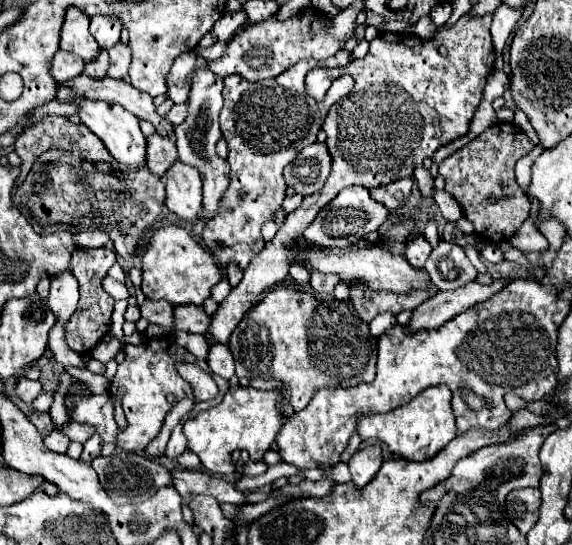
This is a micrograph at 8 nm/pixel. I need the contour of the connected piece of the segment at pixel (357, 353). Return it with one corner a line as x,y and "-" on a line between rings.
276,288
268,292
234,328
228,348
234,356
236,376
244,380
280,380
290,390
290,406
298,412
308,406
310,398
320,386
340,386
352,388
360,382
370,382
374,378
376,366
376,338
370,334
368,324
362,322
350,304
328,296
318,296
312,290
298,288

